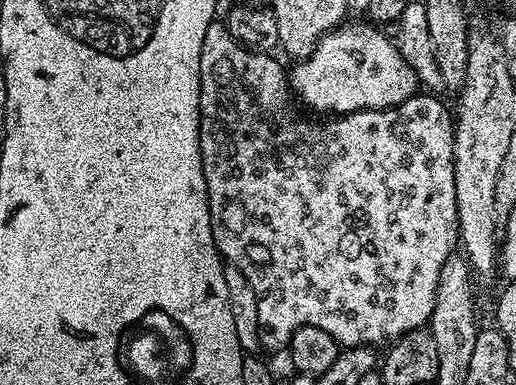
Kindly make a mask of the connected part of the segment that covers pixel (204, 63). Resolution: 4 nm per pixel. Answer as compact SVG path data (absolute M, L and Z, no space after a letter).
M214 20L207 28L206 34L203 36L203 52L199 56L199 80L201 81L201 91L199 92L199 112L201 113L201 135L199 136L199 148L201 149L201 163L203 164L203 176L207 180L207 196L209 197L209 215L211 216L211 224L213 225L213 243L217 246L218 251L226 263L235 268L239 268L239 272L243 272L243 276L247 276L247 284L251 284L251 288L255 288L255 300L259 304L259 340L262 347L267 351L281 350L284 351L288 347L291 336L299 328L310 326L311 328L323 328L323 332L327 332L327 336L334 338L341 348L352 348L355 346L368 346L370 348L385 348L390 344L402 338L405 334L411 333L412 330L420 330L428 323L430 316L433 315L435 308L435 296L437 295L437 285L441 279L443 272L443 264L447 264L447 260L458 249L459 231L457 228L457 197L455 196L455 164L453 163L453 131L455 129L454 119L445 111L445 106L437 98L421 98L422 96L414 96L408 98L406 102L400 102L397 106L392 106L390 110L360 110L354 114L342 114L332 117L330 120L321 120L325 122L309 122L305 126L305 135L302 136L301 142L293 142L290 146L277 147L269 144L269 139L273 134L263 127L257 127L253 122L241 122L241 118L277 118L289 106L289 98L291 99L291 87L287 77L286 67L281 67L279 63L273 59L272 53L259 54L256 50L248 50L240 42L236 42L231 36L228 25L224 21Z

